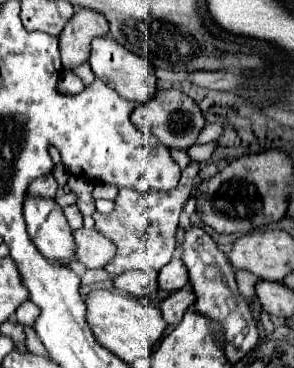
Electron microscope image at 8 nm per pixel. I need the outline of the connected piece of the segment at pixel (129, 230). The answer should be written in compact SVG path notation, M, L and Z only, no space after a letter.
M191 162L181 172L181 180L177 188L171 192L135 192L135 190L121 188L115 202L115 212L93 214L95 230L107 236L117 246L113 260L105 266L109 274L121 274L125 270L159 270L171 260L177 248L175 232L177 232L179 212L191 194L197 172L199 172L199 164Z

